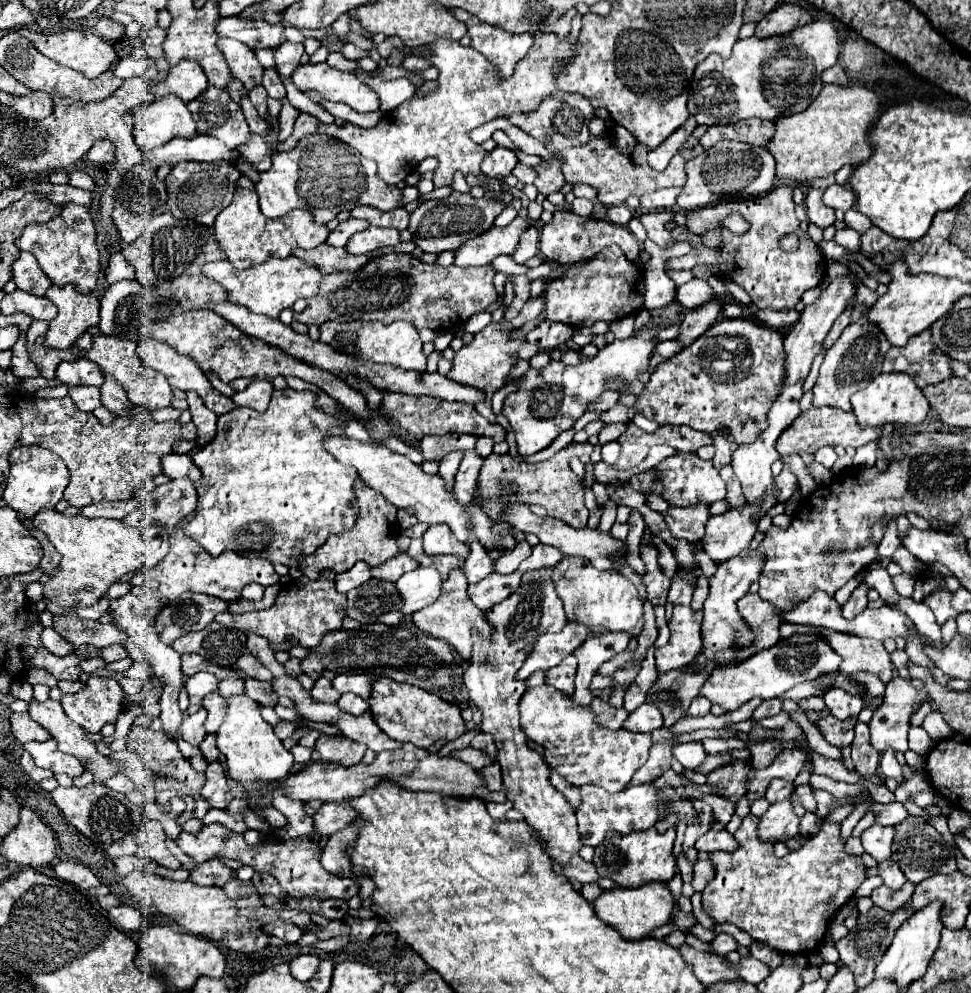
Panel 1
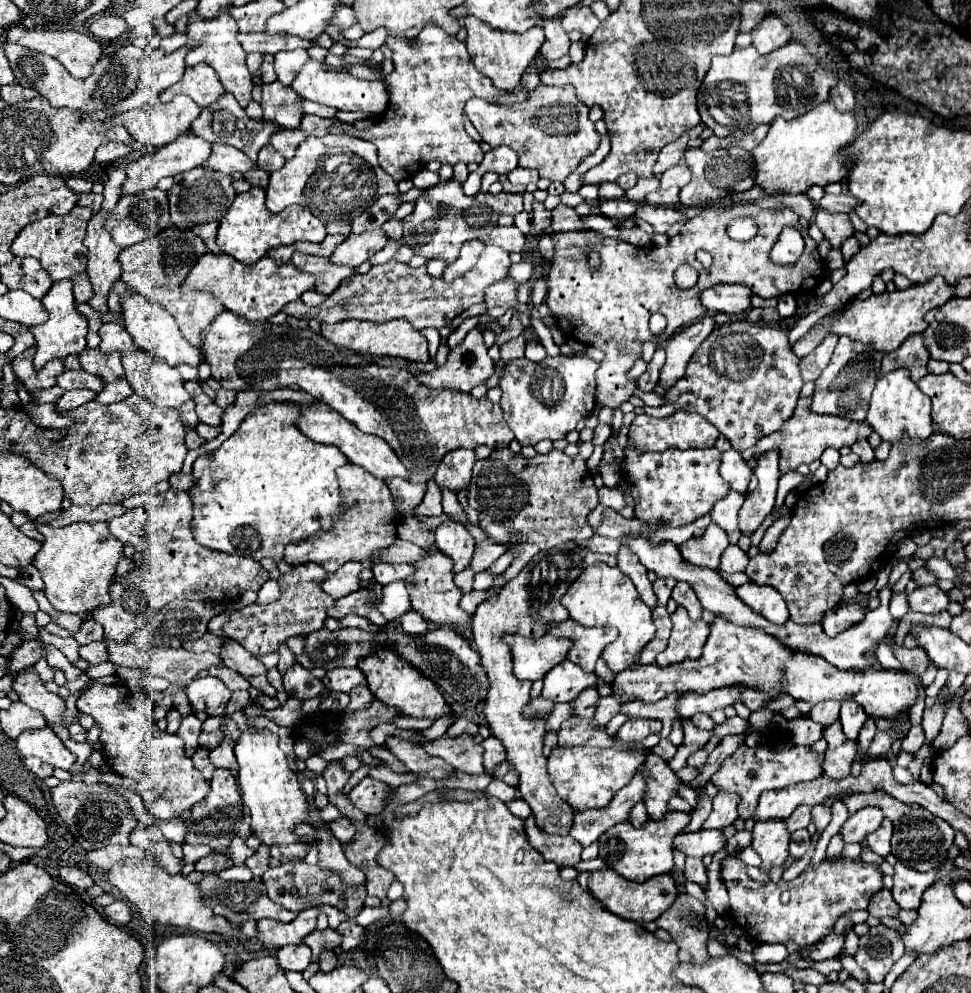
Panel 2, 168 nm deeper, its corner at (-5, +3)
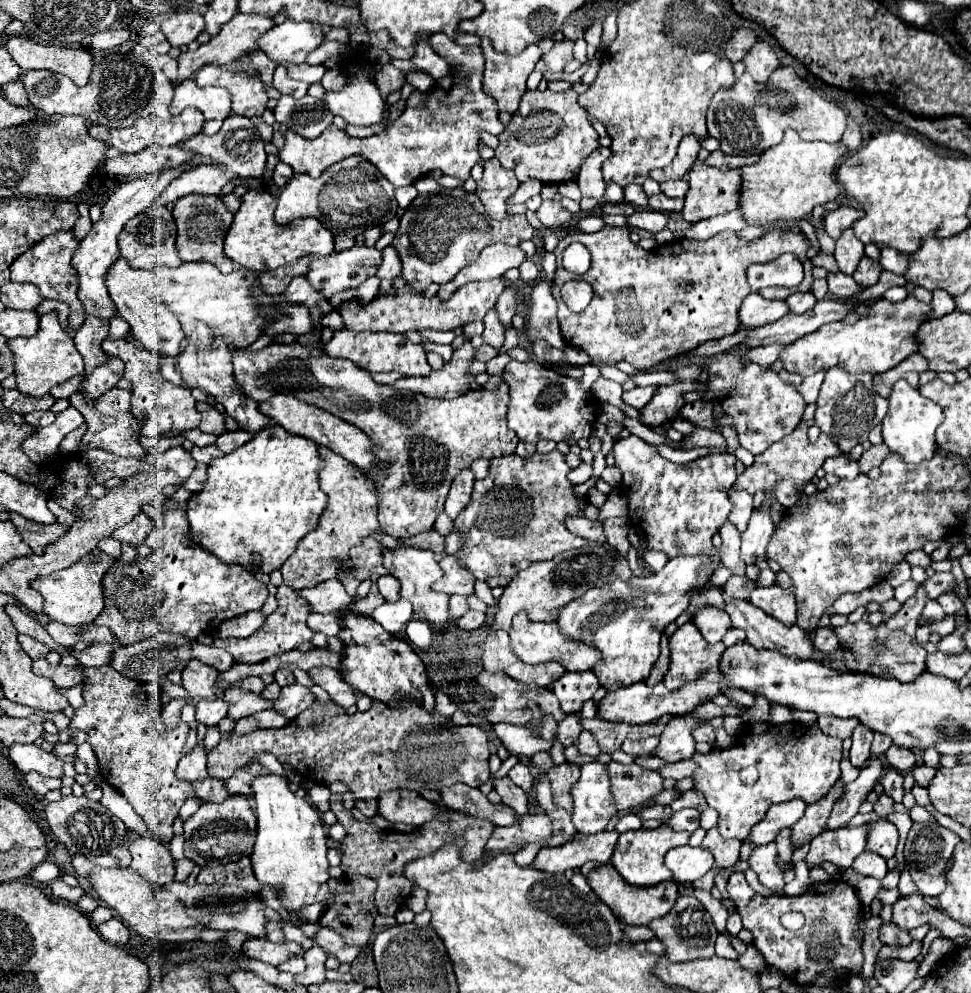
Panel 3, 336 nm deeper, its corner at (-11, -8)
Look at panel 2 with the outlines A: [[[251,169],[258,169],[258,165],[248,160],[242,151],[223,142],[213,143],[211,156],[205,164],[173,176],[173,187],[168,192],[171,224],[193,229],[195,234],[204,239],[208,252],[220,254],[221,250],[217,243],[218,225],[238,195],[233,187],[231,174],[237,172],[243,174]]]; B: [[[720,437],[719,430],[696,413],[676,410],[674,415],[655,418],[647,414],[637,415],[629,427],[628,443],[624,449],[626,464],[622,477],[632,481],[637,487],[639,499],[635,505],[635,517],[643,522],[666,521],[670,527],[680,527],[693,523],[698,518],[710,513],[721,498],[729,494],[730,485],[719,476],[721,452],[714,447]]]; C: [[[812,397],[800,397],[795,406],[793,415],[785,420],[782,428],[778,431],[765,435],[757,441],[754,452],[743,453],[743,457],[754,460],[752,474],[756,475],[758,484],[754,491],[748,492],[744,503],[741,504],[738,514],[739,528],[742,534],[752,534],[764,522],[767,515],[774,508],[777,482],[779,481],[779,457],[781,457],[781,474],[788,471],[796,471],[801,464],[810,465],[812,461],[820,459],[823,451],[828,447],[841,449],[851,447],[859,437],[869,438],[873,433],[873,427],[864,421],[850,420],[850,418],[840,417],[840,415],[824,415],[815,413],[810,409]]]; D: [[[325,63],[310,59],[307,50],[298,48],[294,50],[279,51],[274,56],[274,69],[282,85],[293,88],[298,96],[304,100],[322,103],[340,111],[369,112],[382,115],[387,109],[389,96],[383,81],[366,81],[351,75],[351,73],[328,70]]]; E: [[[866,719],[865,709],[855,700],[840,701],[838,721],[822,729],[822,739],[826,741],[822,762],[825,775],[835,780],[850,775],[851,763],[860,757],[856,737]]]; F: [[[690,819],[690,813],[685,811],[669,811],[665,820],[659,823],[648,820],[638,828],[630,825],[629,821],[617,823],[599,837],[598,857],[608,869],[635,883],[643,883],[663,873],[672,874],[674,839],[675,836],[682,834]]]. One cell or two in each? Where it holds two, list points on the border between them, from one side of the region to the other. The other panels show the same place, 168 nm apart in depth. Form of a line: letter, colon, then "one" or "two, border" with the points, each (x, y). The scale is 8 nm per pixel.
A: two, border (202, 166), (221, 170), (230, 175)
B: two, border (629, 444), (641, 452), (662, 451), (670, 447), (681, 449), (713, 447)
C: two, border (754, 451), (756, 455), (765, 450), (775, 448), (780, 456)
D: two, border (309, 58), (298, 70), (290, 86)
E: two, border (838, 720), (842, 732), (855, 740)
F: one

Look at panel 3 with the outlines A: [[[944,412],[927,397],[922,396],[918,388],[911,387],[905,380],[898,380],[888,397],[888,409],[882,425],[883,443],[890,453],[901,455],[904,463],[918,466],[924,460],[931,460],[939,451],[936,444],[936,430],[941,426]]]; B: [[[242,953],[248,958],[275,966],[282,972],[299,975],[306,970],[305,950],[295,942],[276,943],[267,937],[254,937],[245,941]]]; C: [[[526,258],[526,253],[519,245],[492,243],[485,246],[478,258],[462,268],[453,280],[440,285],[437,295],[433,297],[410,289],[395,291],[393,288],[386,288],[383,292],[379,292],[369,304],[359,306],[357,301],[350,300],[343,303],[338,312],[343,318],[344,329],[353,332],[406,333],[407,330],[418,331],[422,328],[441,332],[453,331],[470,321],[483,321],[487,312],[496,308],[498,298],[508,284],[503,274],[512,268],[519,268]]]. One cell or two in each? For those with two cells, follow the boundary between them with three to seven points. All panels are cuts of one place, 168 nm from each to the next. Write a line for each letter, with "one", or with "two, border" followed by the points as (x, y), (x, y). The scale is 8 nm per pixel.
A: one
B: two, border (304, 955), (292, 955), (277, 966)
C: two, border (502, 277), (470, 281), (456, 289), (446, 299), (441, 299), (436, 295)

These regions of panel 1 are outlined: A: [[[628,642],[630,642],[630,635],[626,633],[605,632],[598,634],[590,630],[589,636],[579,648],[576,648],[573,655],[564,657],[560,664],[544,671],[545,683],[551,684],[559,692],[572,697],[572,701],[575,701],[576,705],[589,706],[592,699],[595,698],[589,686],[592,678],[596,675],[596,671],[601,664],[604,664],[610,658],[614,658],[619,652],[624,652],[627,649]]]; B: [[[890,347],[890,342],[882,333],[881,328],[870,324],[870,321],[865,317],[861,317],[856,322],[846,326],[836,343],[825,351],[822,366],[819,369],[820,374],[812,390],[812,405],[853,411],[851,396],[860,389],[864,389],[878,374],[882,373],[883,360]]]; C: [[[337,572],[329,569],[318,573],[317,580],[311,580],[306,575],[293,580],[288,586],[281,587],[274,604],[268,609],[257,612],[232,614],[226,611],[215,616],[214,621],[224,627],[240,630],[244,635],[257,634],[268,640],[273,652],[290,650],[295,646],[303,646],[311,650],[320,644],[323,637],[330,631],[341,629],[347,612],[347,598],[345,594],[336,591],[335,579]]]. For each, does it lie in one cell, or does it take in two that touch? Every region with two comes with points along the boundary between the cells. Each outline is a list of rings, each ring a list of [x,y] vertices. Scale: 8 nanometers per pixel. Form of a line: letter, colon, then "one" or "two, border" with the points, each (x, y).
A: two, border (573, 654), (576, 661), (576, 671), (574, 675), (574, 690), (571, 696)
B: one
C: one

